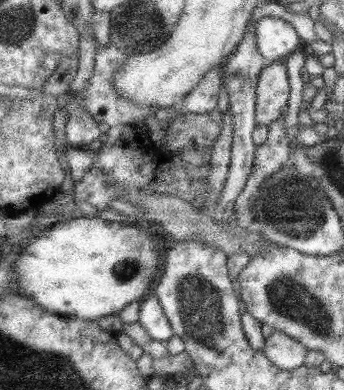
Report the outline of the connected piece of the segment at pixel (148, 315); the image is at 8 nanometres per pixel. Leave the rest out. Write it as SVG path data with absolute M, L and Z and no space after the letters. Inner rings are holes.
M155 295L145 298L139 307L139 324L145 328L149 338L164 342L172 337L172 329L168 318L165 318L160 301Z

